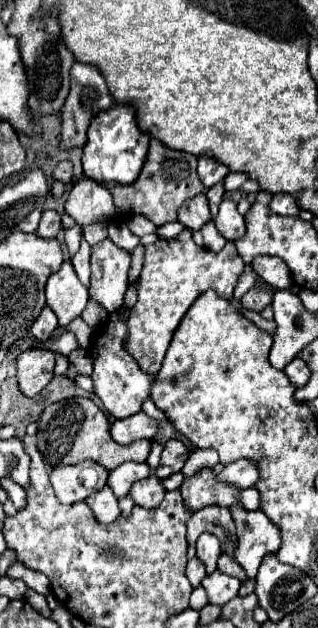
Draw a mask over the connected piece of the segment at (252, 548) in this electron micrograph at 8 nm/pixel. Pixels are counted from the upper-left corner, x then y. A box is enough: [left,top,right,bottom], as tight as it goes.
[230,505,280,579]

